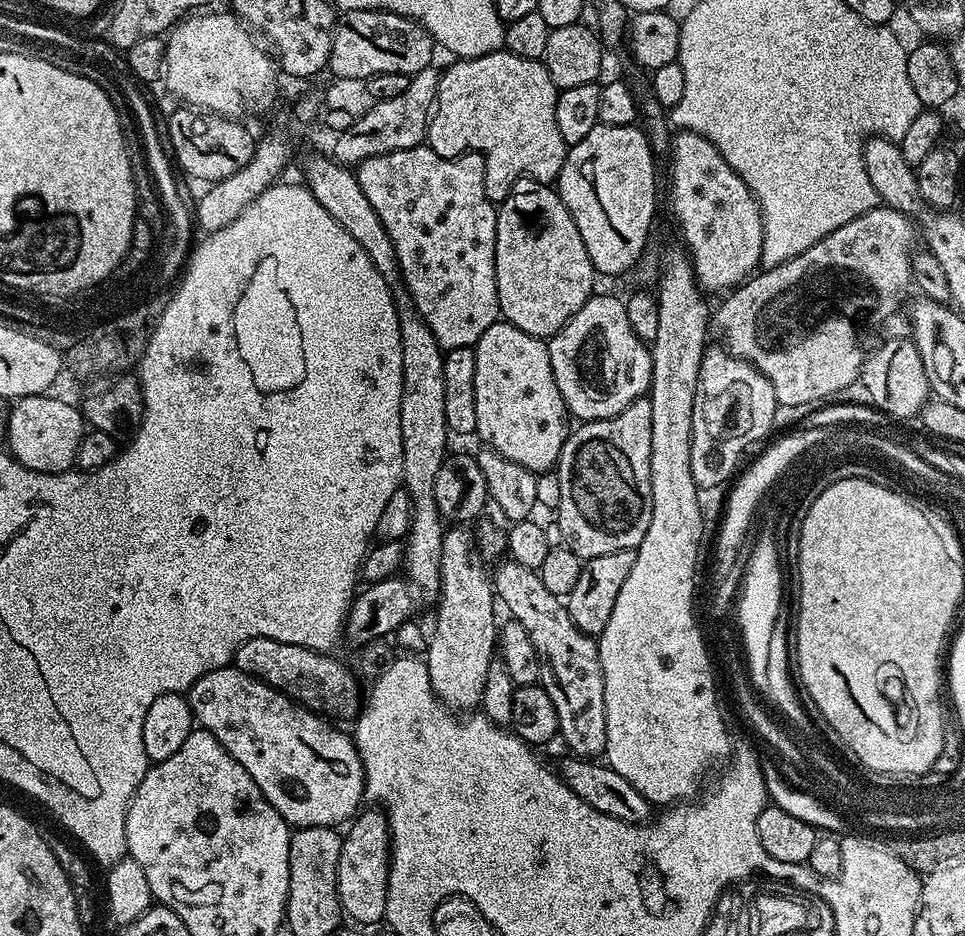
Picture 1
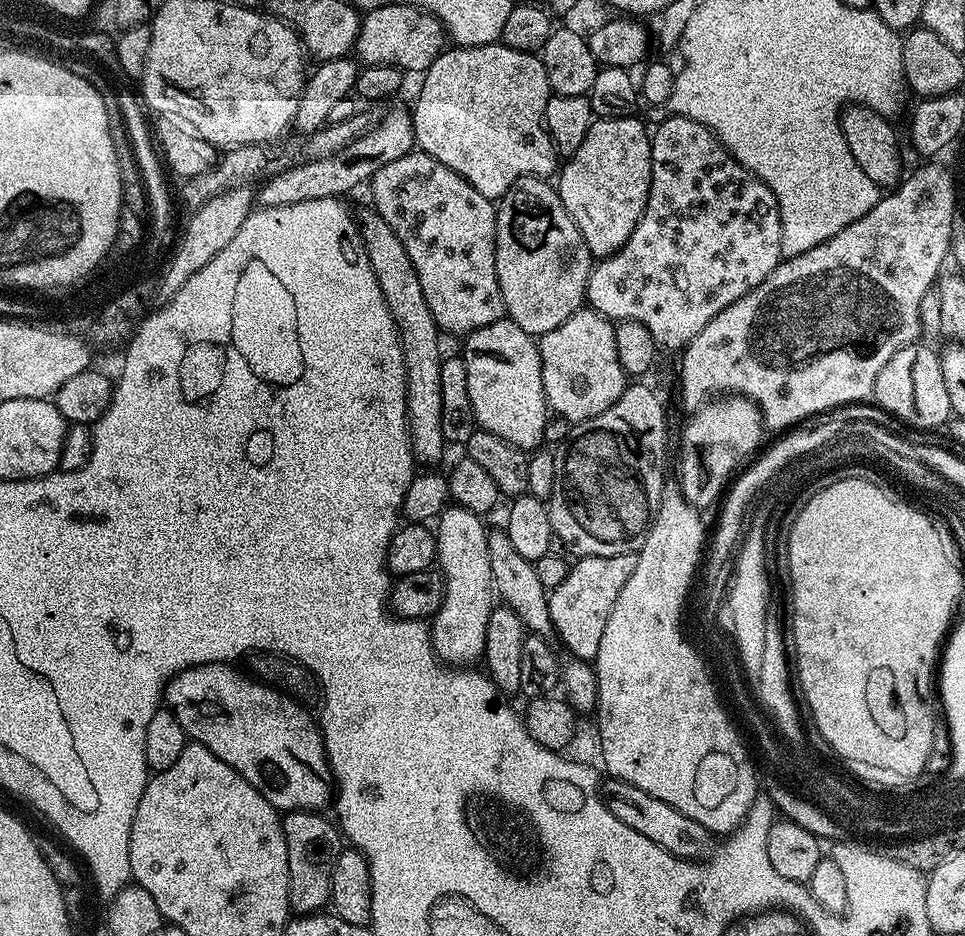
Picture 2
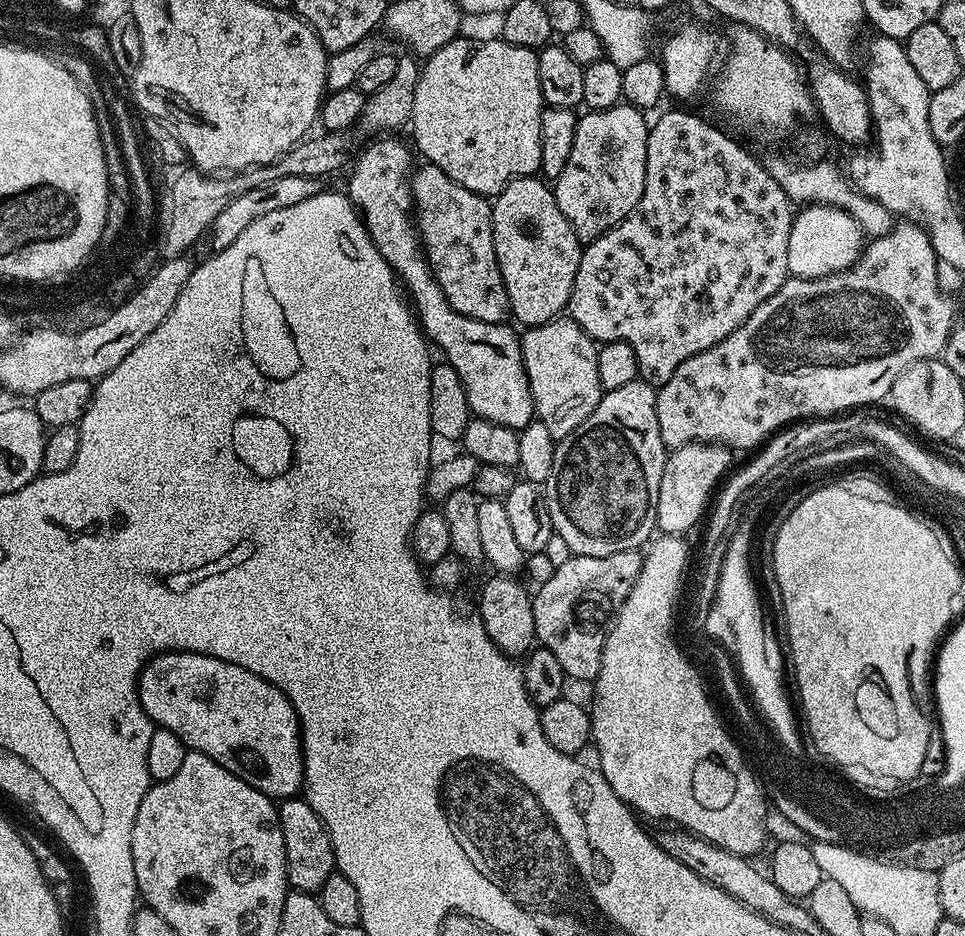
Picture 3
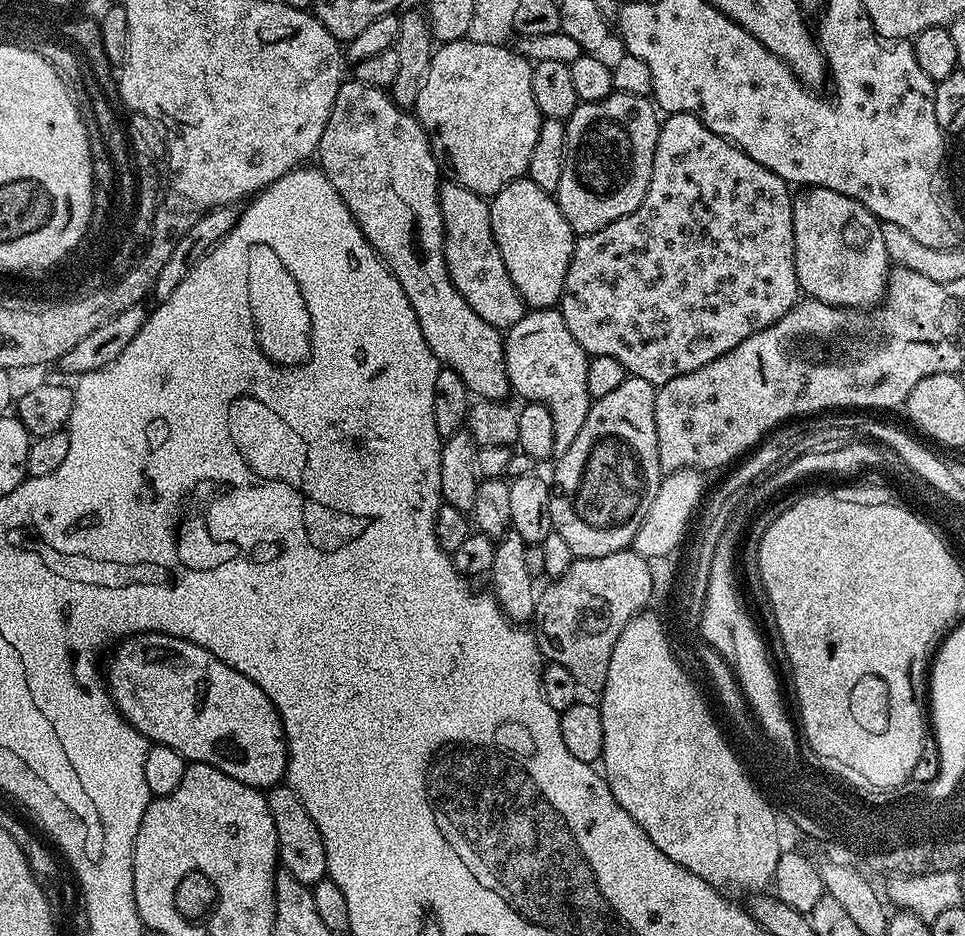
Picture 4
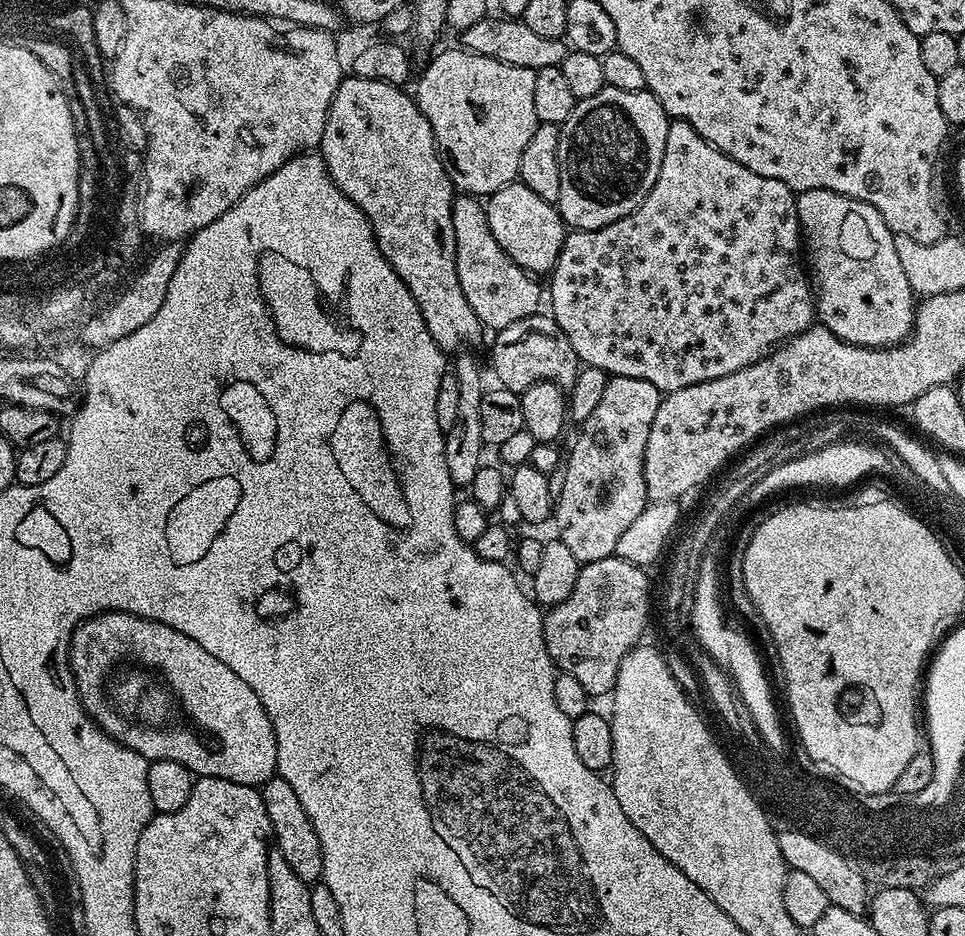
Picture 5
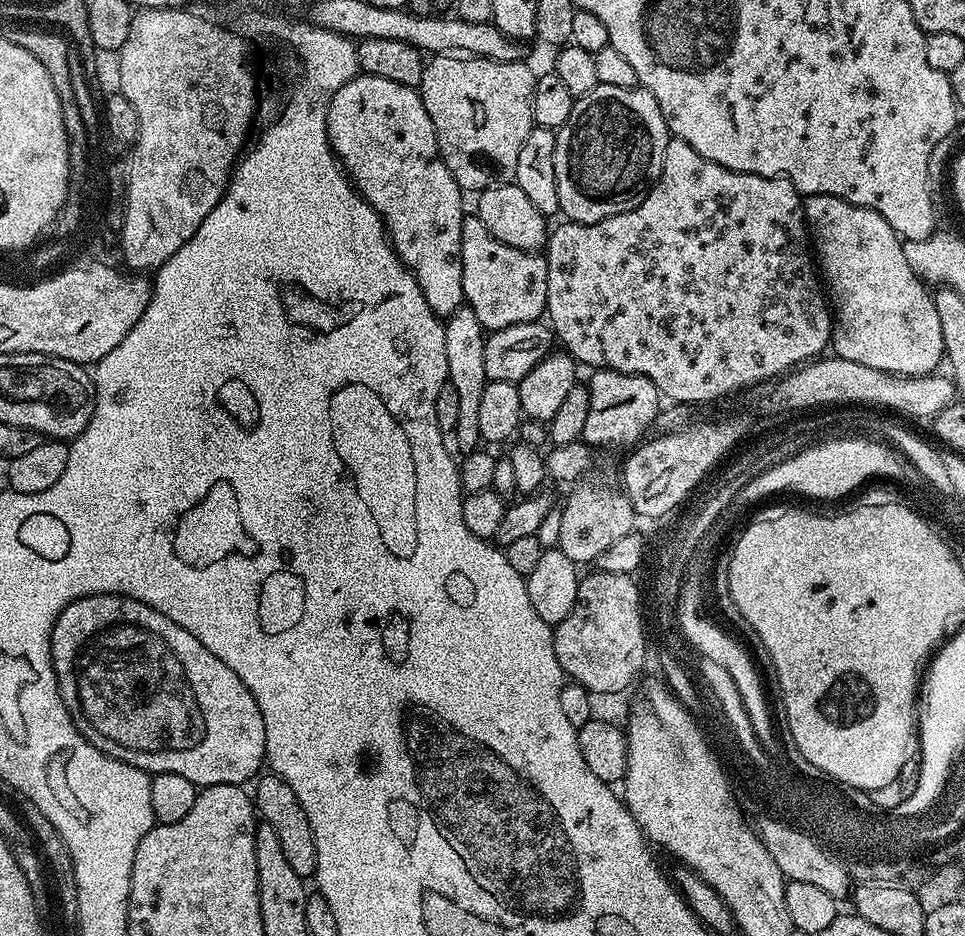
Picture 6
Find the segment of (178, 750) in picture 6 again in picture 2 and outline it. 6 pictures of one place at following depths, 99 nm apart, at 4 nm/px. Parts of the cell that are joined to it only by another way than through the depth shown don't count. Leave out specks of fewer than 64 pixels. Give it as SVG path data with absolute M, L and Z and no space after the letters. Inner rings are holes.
M228 662L199 664L173 676L164 690L163 699L167 711L178 718L189 741L206 746L218 758L222 758L222 762L242 774L242 778L246 778L246 782L250 782L250 786L254 786L254 790L258 790L266 802L284 812L323 809L323 804L330 800L330 769L313 713L311 716L306 709L299 708L296 705L299 703L291 695L251 678L243 676L236 666Z

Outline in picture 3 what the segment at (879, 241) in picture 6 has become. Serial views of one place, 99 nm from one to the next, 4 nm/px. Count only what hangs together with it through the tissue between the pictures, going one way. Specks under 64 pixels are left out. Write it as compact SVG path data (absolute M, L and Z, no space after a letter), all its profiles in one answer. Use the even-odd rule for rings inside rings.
M811 204L792 217L788 270L792 276L822 278L845 272L856 263L866 243L864 231L848 212L824 204Z

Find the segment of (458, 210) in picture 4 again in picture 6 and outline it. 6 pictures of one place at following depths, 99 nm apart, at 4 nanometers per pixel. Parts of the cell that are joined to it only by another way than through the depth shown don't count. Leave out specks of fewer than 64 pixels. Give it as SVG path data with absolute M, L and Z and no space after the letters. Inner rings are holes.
M475 214L465 215L462 222L462 290L464 304L474 310L474 318L489 333L502 330L515 324L530 324L539 321L545 315L546 302L546 266L547 259L540 252L518 250L514 246L506 246L486 230L480 217Z

